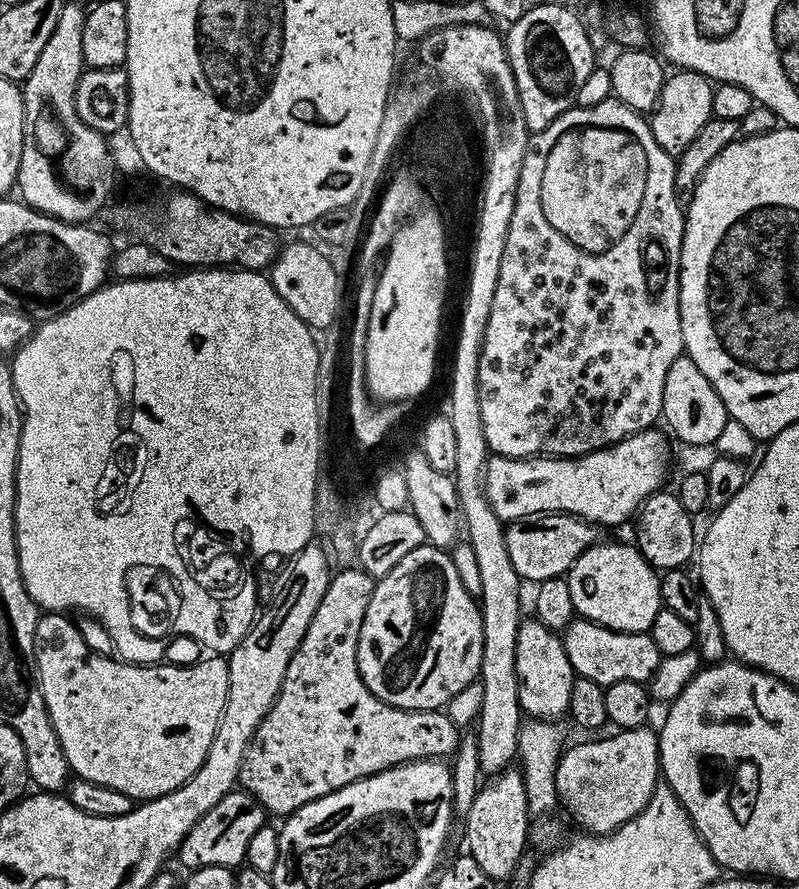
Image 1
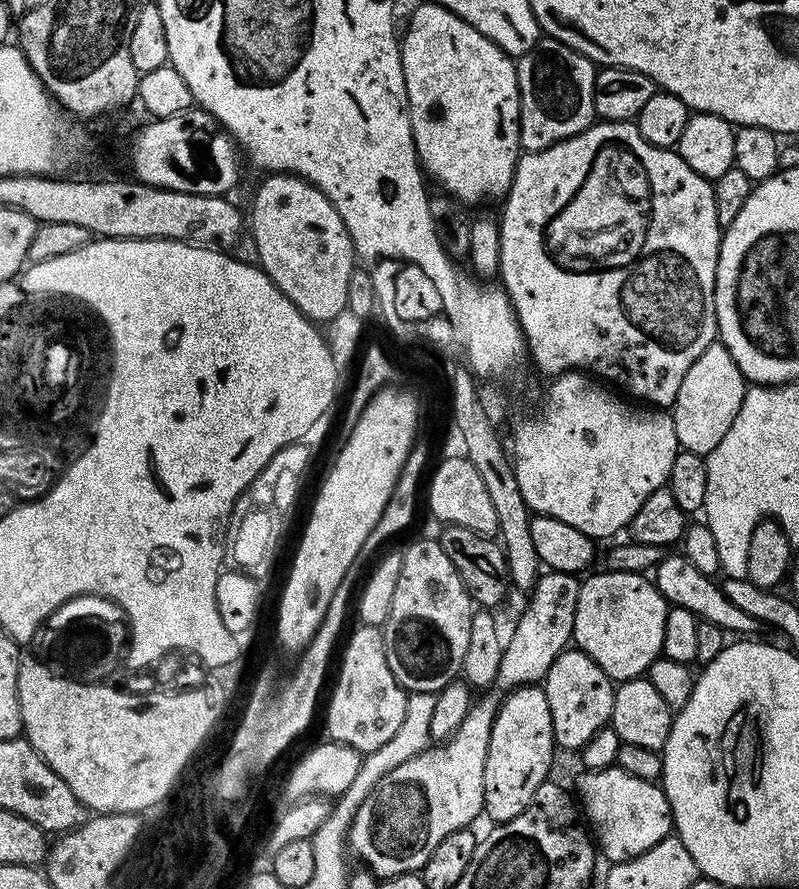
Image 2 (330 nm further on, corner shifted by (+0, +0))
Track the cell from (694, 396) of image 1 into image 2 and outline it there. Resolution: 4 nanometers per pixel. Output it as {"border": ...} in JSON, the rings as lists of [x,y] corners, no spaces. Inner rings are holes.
{"border":[[[713,342],[698,354],[698,362],[686,370],[686,378],[682,378],[682,386],[678,386],[676,402],[670,409],[674,422],[676,437],[681,449],[708,457],[722,442],[726,430],[730,430],[738,410],[744,401],[746,381],[738,370],[738,362],[730,358],[730,350],[719,342]]]}

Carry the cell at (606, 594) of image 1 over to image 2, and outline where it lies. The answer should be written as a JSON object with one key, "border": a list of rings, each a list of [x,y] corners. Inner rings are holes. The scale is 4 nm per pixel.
{"border":[[[603,570],[597,573],[597,576],[589,575],[587,577],[589,580],[585,579],[580,586],[572,631],[575,647],[590,658],[594,658],[594,662],[598,662],[598,666],[602,666],[602,670],[614,682],[643,677],[649,666],[664,651],[666,614],[670,605],[647,575],[639,572],[605,572]]]}

